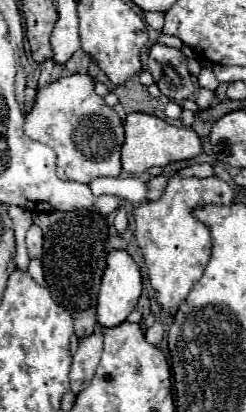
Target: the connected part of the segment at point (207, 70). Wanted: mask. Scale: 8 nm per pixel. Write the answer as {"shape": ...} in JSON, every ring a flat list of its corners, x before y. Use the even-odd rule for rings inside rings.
{"shape":[[206,62,206,64,202,66,202,72,198,74,198,84,200,84,200,88,216,90,218,80,216,80,216,76,214,76,214,72,212,72,212,64,210,64,210,62]]}

